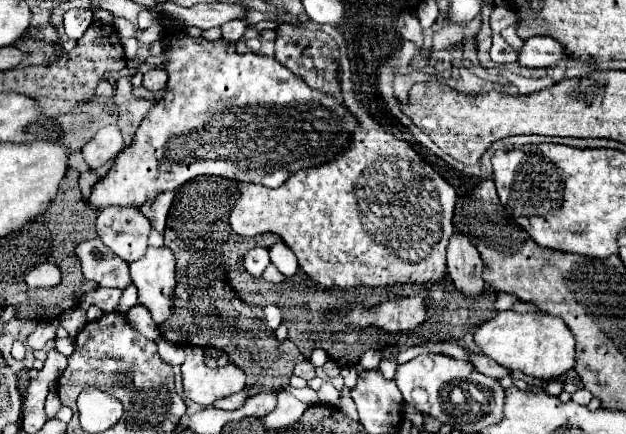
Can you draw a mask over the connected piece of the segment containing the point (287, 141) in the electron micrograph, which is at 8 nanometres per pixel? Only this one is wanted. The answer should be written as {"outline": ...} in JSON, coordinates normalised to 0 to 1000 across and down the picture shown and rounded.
{"outline":[[[262,60],[262,124],[268,134],[268,143],[262,147],[272,184],[268,184],[268,207],[265,217],[252,230],[252,240],[230,267],[227,286],[220,290],[214,323],[208,336],[201,336],[182,369],[182,382],[173,392],[173,401],[166,410],[160,410],[144,442],[144,456],[137,461],[137,470],[147,484],[166,484],[176,475],[192,475],[192,479],[224,479],[227,470],[246,461],[252,447],[268,442],[268,438],[281,438],[284,429],[291,429],[294,419],[300,419],[304,410],[323,406],[323,401],[335,401],[335,406],[355,406],[355,410],[367,410],[367,415],[383,415],[383,419],[406,419],[406,424],[419,424],[428,433],[441,433],[447,424],[454,424],[470,396],[476,392],[489,392],[489,387],[502,387],[502,382],[514,382],[534,364],[540,364],[550,341],[559,332],[559,313],[562,300],[572,295],[572,272],[562,267],[553,244],[543,230],[534,230],[530,221],[521,221],[514,212],[502,212],[502,203],[495,203],[482,180],[470,175],[460,157],[450,157],[450,147],[444,147],[438,134],[431,129],[419,129],[419,124],[377,124],[374,120],[374,101],[348,101],[348,97],[332,97],[326,88],[300,88],[291,78],[291,69],[278,69],[278,65],[265,65]]]}

